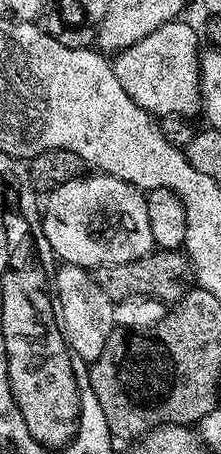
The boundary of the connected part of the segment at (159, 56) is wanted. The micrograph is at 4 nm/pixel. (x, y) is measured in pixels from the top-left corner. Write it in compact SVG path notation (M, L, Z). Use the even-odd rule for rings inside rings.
M184 20L161 24L149 36L137 40L135 44L118 51L113 65L121 88L142 110L152 116L177 114L191 116L200 109L199 104L199 56L200 35Z

